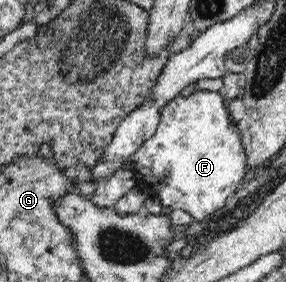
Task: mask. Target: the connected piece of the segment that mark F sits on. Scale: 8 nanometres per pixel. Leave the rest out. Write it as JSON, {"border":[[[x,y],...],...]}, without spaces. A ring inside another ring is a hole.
{"border":[[[196,90],[188,97],[180,95],[166,106],[160,108],[160,124],[156,132],[145,140],[136,153],[131,156],[131,168],[135,172],[136,185],[147,196],[158,196],[161,200],[164,215],[172,214],[172,210],[184,210],[202,222],[210,218],[218,208],[222,208],[232,194],[236,194],[244,182],[246,174],[247,153],[240,141],[240,131],[230,119],[230,111],[226,107],[226,96],[221,92]]]}

